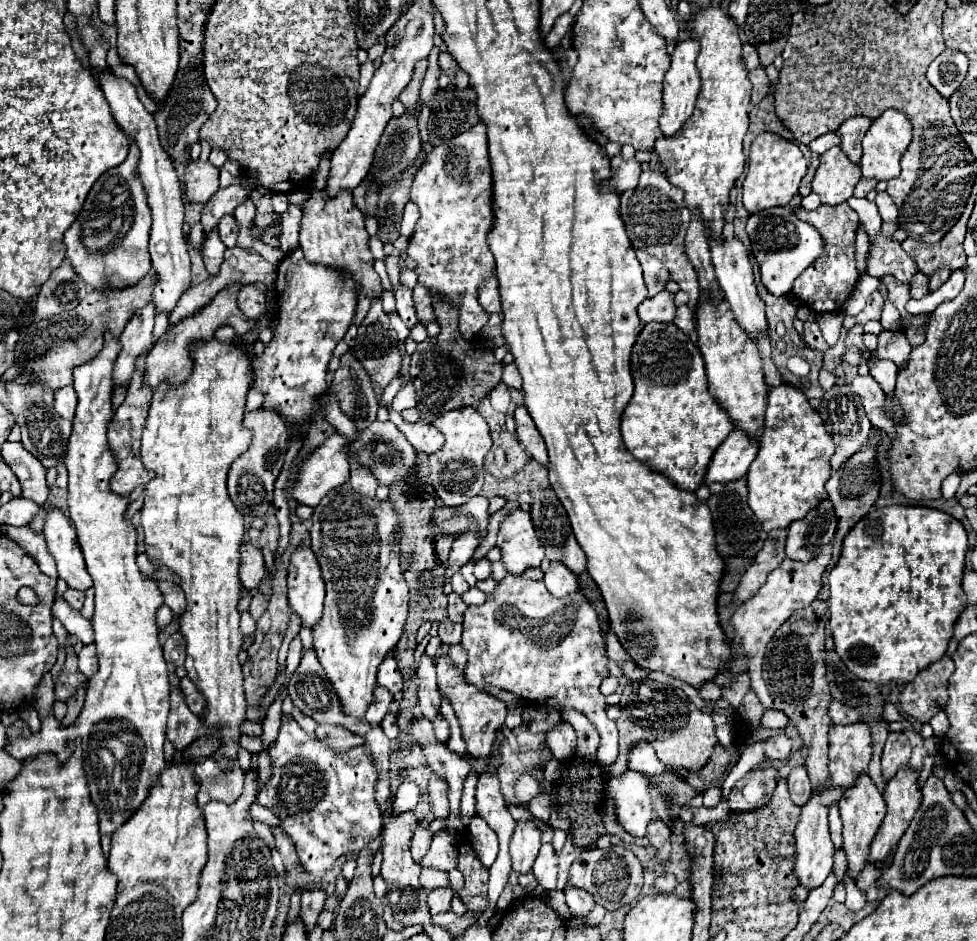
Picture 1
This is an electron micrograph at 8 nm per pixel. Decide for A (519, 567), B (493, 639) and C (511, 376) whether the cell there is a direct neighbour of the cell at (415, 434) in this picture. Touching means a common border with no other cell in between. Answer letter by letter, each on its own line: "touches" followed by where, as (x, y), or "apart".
A: apart
B: apart
C: apart

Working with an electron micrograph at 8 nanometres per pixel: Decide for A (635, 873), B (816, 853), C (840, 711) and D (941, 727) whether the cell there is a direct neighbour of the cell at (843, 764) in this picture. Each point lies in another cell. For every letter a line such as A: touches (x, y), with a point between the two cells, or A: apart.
A: apart
B: touches (837, 785)
C: touches (846, 723)
D: apart

